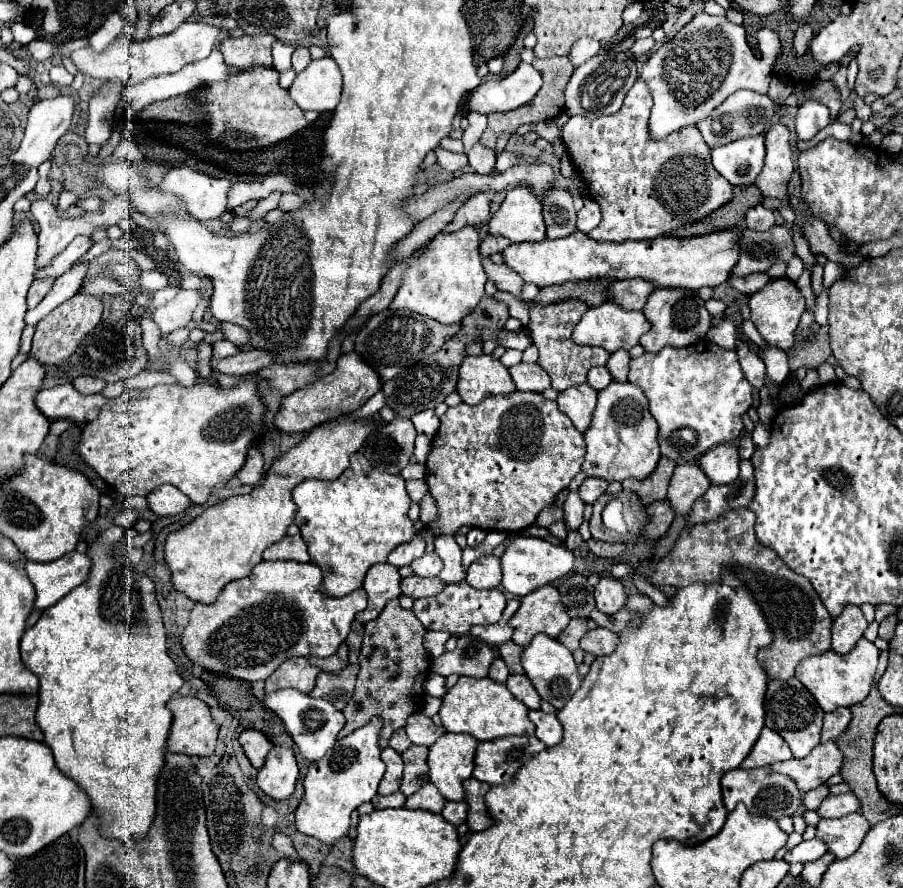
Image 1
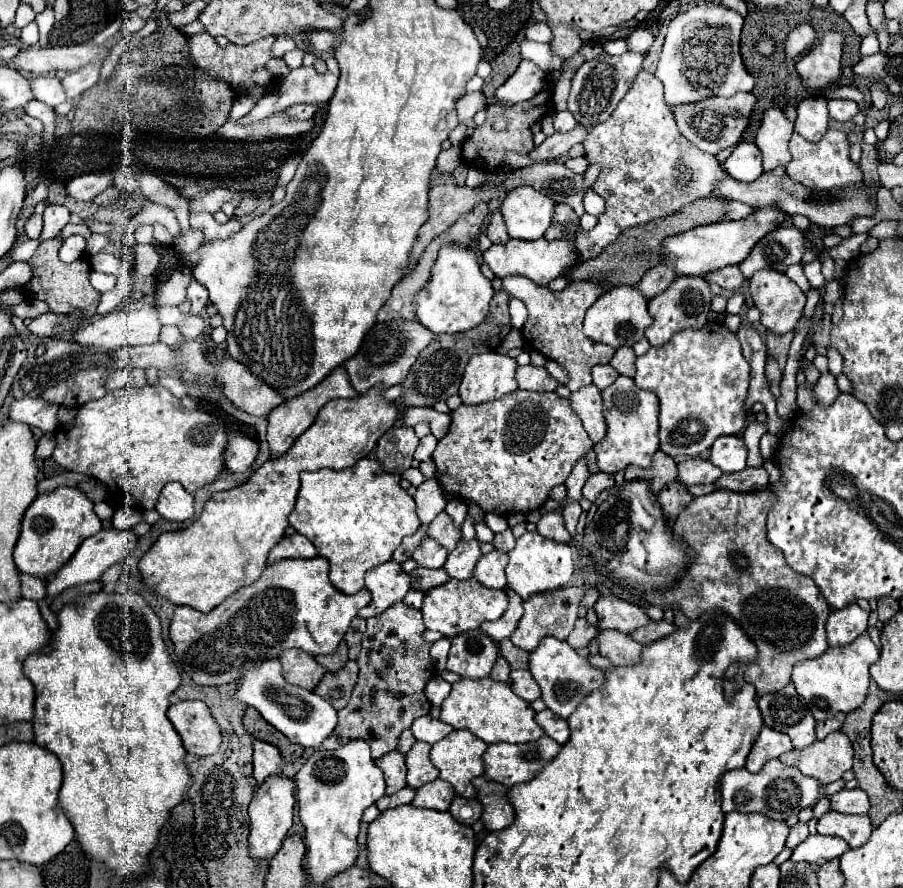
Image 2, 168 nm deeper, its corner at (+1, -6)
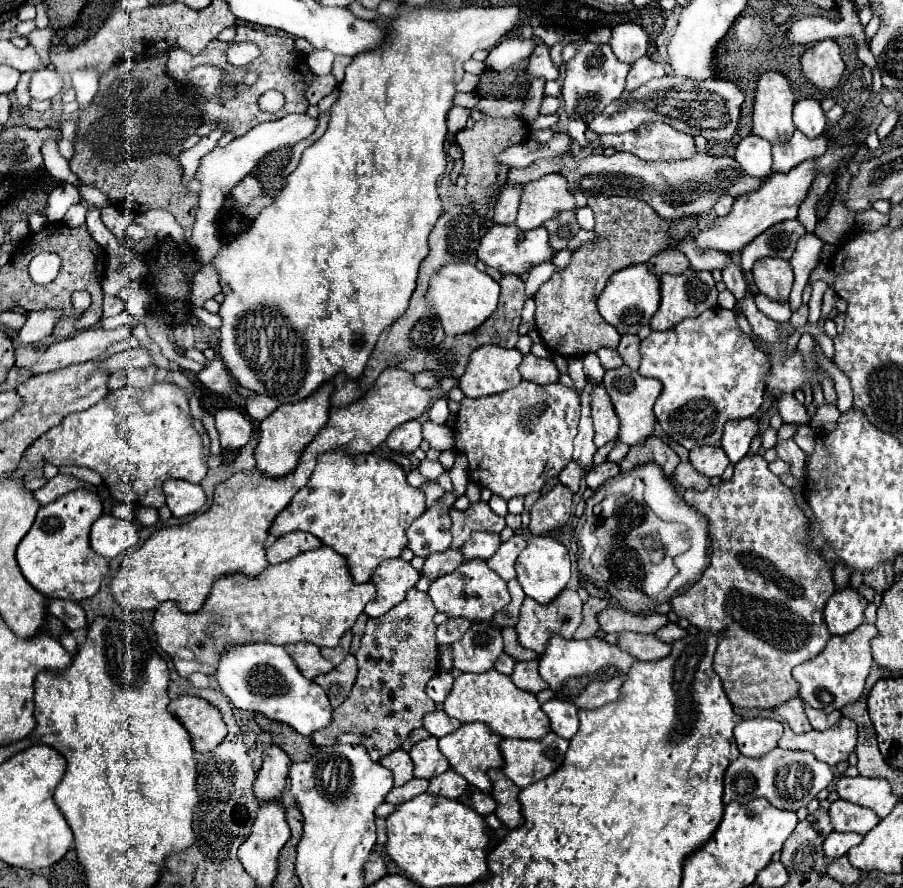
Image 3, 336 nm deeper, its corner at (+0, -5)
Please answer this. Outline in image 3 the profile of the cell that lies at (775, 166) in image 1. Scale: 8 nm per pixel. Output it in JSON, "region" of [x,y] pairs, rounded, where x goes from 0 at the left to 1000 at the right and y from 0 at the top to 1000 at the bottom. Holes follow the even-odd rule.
{"region":[[[848,80],[839,89],[835,107],[835,152],[859,161],[859,157],[873,157],[882,145],[877,139],[879,105],[873,89],[862,80]]]}

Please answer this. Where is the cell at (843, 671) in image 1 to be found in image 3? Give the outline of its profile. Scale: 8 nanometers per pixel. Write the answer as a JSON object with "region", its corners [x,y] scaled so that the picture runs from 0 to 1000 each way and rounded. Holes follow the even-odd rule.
{"region":[[[955,702],[948,711],[937,715],[924,715],[915,724],[915,729],[899,742],[882,749],[877,753],[879,765],[886,769],[886,785],[913,803],[921,803],[924,798],[932,798],[935,794],[948,789],[955,783],[957,767],[963,758],[966,735],[963,735],[963,720],[970,717],[970,704]]]}

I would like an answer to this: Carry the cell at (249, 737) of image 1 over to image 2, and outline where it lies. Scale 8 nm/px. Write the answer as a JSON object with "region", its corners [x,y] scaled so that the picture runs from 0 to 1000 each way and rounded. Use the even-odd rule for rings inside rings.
{"region":[[[280,836],[280,876],[289,883],[296,874],[309,872],[313,863],[311,847],[296,836]]]}

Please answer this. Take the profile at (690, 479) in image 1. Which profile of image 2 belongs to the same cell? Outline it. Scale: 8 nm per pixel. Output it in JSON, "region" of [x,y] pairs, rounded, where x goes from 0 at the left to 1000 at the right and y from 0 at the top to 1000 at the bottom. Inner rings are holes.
{"region":[[[765,516],[752,523],[750,541],[756,547],[772,547],[772,545],[790,545],[801,532],[794,525],[787,525],[785,518]]]}

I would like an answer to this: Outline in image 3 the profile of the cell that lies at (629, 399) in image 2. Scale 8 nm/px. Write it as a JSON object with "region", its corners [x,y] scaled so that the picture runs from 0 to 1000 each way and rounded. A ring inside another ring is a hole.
{"region":[[[687,411],[687,413],[673,416],[669,420],[667,436],[671,436],[671,440],[680,454],[680,461],[687,470],[687,492],[684,494],[700,503],[700,501],[707,501],[709,497],[713,497],[715,492],[720,492],[724,485],[724,476],[726,476],[722,458],[733,440],[731,429],[726,429],[722,425],[711,425],[707,418],[695,416],[695,411]]]}

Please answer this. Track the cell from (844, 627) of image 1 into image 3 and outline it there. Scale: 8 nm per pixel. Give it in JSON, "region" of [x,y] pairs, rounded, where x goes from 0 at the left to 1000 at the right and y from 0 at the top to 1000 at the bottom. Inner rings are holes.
{"region":[[[935,661],[924,666],[924,670],[915,677],[913,697],[921,715],[937,715],[946,711],[957,699],[959,675],[944,661]]]}

